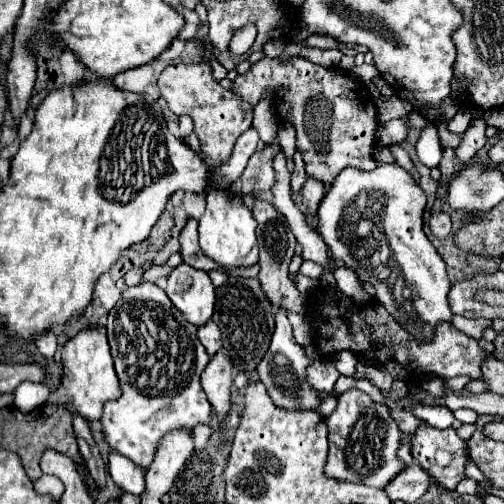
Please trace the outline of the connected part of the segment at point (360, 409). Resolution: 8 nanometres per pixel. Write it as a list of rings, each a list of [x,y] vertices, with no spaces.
[[[346,390],[344,394],[340,394],[338,406],[326,418],[326,424],[330,430],[330,450],[324,474],[328,478],[384,490],[392,482],[392,478],[396,478],[396,474],[406,468],[398,458],[402,432],[394,422],[386,402],[374,402],[362,390]]]

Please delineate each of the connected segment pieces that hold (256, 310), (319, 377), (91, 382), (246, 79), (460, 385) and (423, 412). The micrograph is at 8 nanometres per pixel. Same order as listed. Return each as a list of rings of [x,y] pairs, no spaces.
[[[230,276],[230,280],[216,290],[216,306],[212,320],[220,326],[224,342],[222,350],[232,360],[234,368],[244,374],[256,370],[258,362],[264,358],[270,346],[270,338],[274,332],[274,310],[268,298],[264,298],[260,282],[256,278]]]
[[[318,360],[308,368],[308,382],[320,392],[331,392],[339,376],[340,372],[332,361]]]
[[[92,326],[88,330],[78,332],[70,342],[66,342],[62,350],[62,386],[52,392],[50,400],[52,404],[66,404],[74,414],[86,418],[86,420],[100,420],[102,408],[108,400],[120,398],[120,382],[114,372],[112,356],[110,356],[110,346],[106,340],[106,330]]]
[[[262,58],[234,80],[232,90],[252,106],[260,100],[264,90],[274,92],[276,114],[282,122],[292,122],[296,128],[296,146],[304,156],[308,178],[332,184],[346,166],[360,170],[376,168],[376,106],[358,78],[334,74],[330,68],[312,64],[304,58],[292,58],[286,64],[280,64],[276,58]]]
[[[460,376],[456,378],[445,379],[444,386],[448,393],[460,392],[469,382],[470,378],[468,378],[467,376]]]
[[[418,404],[418,406],[412,408],[412,414],[418,414],[418,418],[420,418],[424,424],[434,426],[434,428],[438,428],[438,430],[450,428],[452,422],[454,422],[452,410],[442,408],[442,406],[424,406],[424,404]]]

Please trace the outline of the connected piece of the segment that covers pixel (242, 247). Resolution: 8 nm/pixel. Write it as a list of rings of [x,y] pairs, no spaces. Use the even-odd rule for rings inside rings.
[[[210,190],[206,194],[206,210],[200,218],[200,248],[224,270],[248,268],[258,264],[258,240],[256,240],[256,220],[250,208],[232,190]]]

